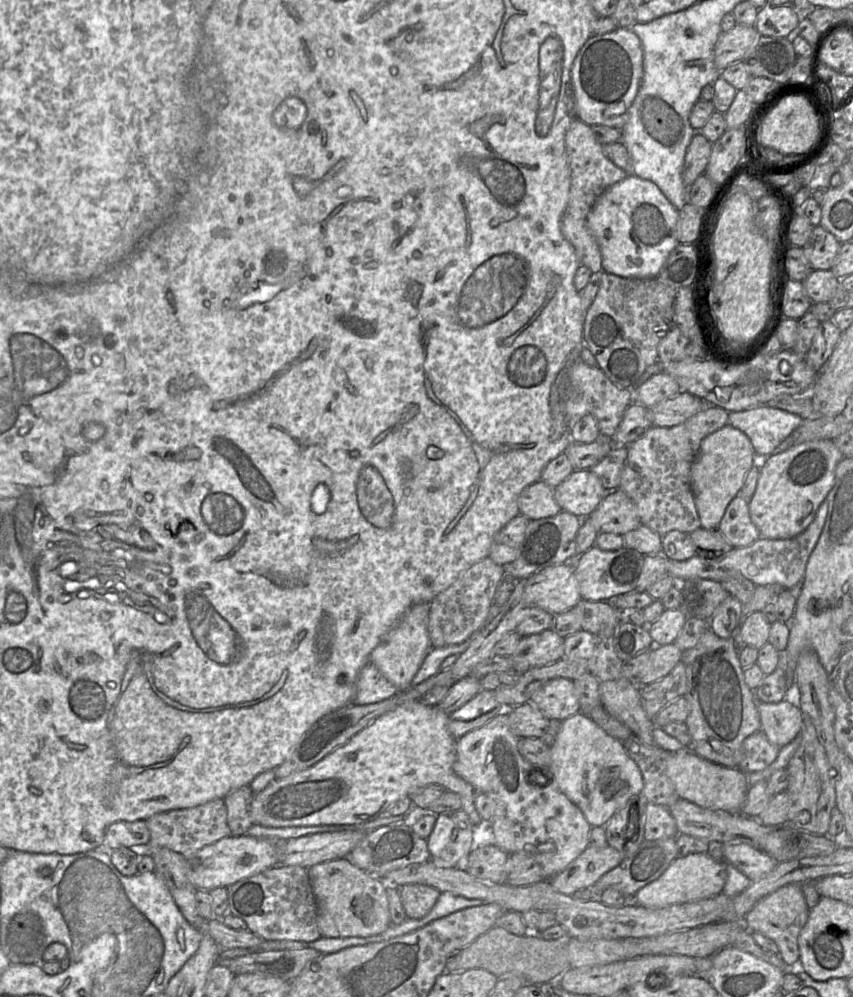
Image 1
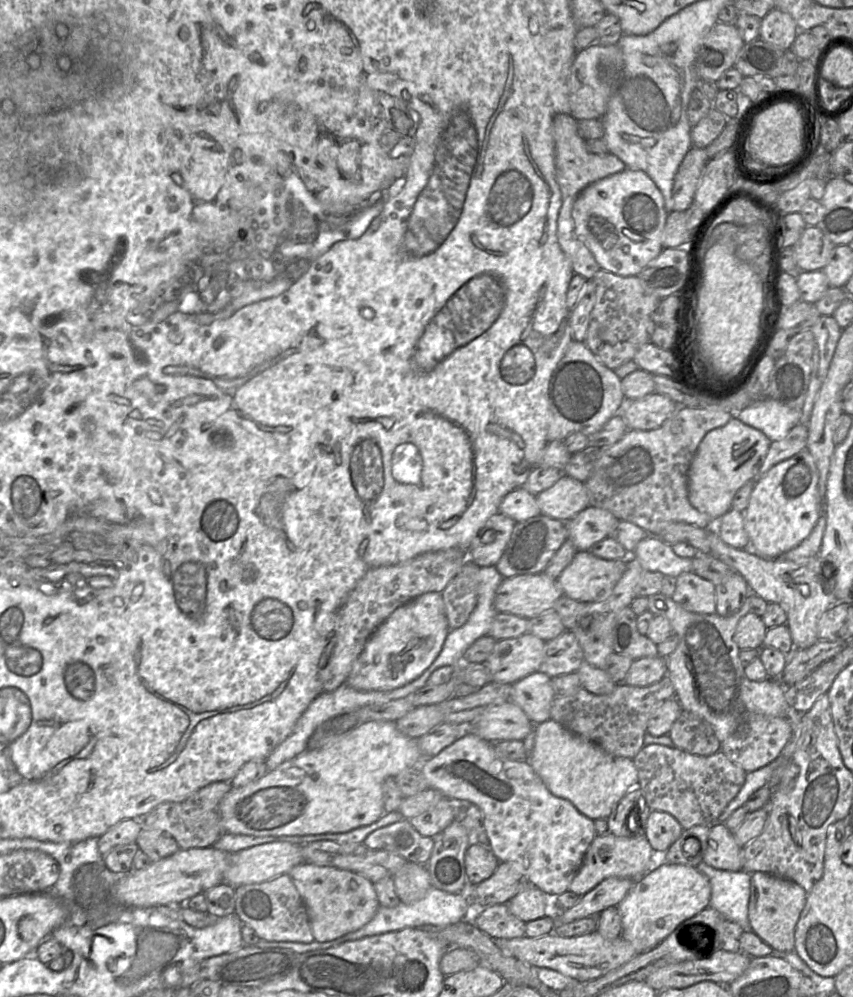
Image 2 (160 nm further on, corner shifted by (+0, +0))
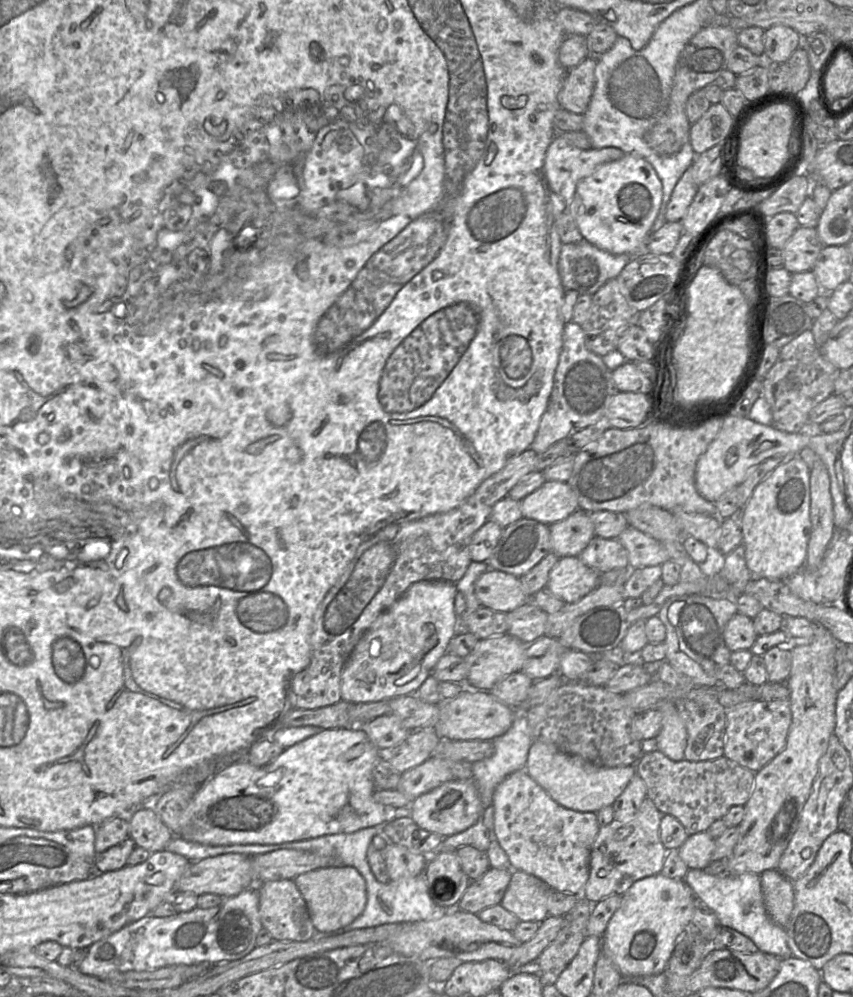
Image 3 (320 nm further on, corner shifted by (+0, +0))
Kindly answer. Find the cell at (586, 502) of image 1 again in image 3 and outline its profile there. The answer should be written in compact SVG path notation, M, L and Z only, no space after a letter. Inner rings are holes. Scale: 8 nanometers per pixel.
M545 481L520 503L523 517L546 525L562 521L579 509L574 491L560 481Z

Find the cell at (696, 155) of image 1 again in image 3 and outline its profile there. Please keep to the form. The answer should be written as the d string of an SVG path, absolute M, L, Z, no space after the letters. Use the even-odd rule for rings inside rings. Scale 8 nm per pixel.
M691 166L684 172L672 192L666 208L666 221L680 222L684 218L697 191L698 186L693 180L693 168Z

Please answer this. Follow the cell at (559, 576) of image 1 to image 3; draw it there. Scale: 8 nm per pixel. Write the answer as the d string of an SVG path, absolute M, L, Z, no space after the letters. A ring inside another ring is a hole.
M488 569L475 582L475 595L483 607L509 613L530 598L524 593L520 577Z

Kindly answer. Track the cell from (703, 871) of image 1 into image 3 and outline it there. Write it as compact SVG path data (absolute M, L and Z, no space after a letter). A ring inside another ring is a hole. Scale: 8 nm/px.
M662 873L631 883L621 893L622 901L602 936L602 951L609 956L624 980L665 972L675 945L694 914L695 895L684 879L672 879Z

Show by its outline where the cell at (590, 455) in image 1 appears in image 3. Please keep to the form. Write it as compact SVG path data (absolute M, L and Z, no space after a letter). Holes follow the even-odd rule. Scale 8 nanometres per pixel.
M527 449L524 452L520 453L519 455L512 456L508 459L505 466L499 470L498 472L491 475L489 478L484 480L474 491L474 493L465 499L458 507L446 512L446 513L439 513L434 515L429 515L424 518L414 520L414 521L407 521L398 524L390 524L385 528L378 531L373 537L363 542L357 549L354 558L349 563L347 569L342 574L342 576L337 580L335 585L328 591L326 596L324 597L323 601L317 608L314 618L313 618L313 626L312 626L312 633L310 637L310 644L311 644L311 660L309 665L297 673L291 683L292 688L292 705L293 708L299 709L317 709L325 706L329 706L339 702L341 698L341 674L343 667L350 656L352 650L354 649L355 645L360 640L361 636L366 632L366 630L372 625L372 623L383 613L387 610L398 598L400 598L404 592L413 584L419 581L426 581L426 580L444 580L449 581L452 583L458 582L463 575L465 574L469 564L472 562L470 556L470 544L473 534L485 524L486 521L490 519L490 514L492 511L493 506L504 497L508 496L509 491L511 488L525 475L528 473L536 471L536 458L537 453L532 449Z

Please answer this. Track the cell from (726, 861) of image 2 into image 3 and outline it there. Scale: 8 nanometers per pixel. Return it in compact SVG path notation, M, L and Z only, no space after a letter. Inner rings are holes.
M706 831L689 835L678 852L689 869L703 870L712 862L715 839Z

